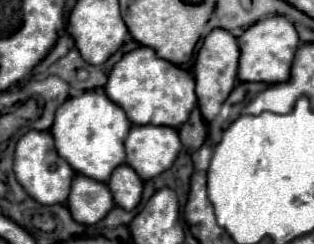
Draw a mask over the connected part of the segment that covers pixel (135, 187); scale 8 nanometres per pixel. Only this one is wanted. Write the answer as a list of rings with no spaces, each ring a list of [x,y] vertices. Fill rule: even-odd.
[[[119,165],[113,173],[111,179],[107,181],[109,191],[113,193],[115,205],[131,211],[133,207],[137,207],[137,203],[141,201],[141,191],[143,191],[143,181],[139,179],[139,175],[129,167],[129,165]]]

